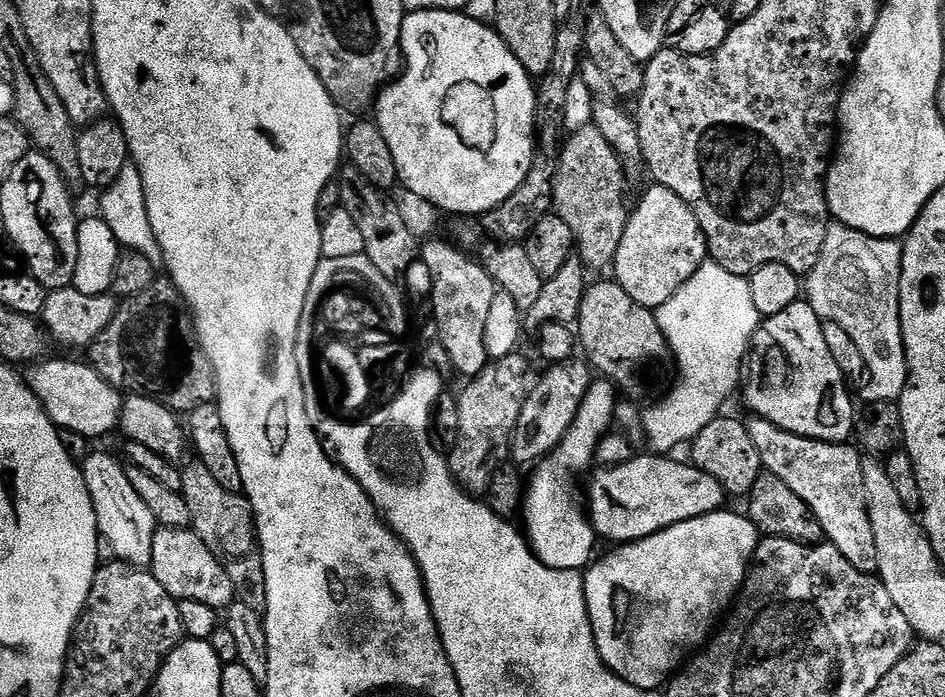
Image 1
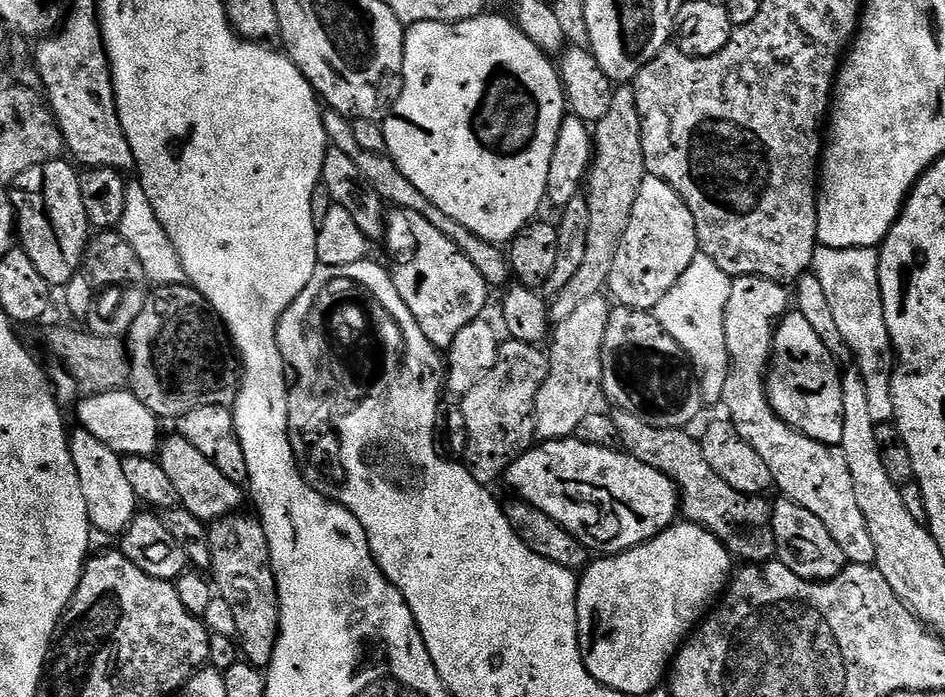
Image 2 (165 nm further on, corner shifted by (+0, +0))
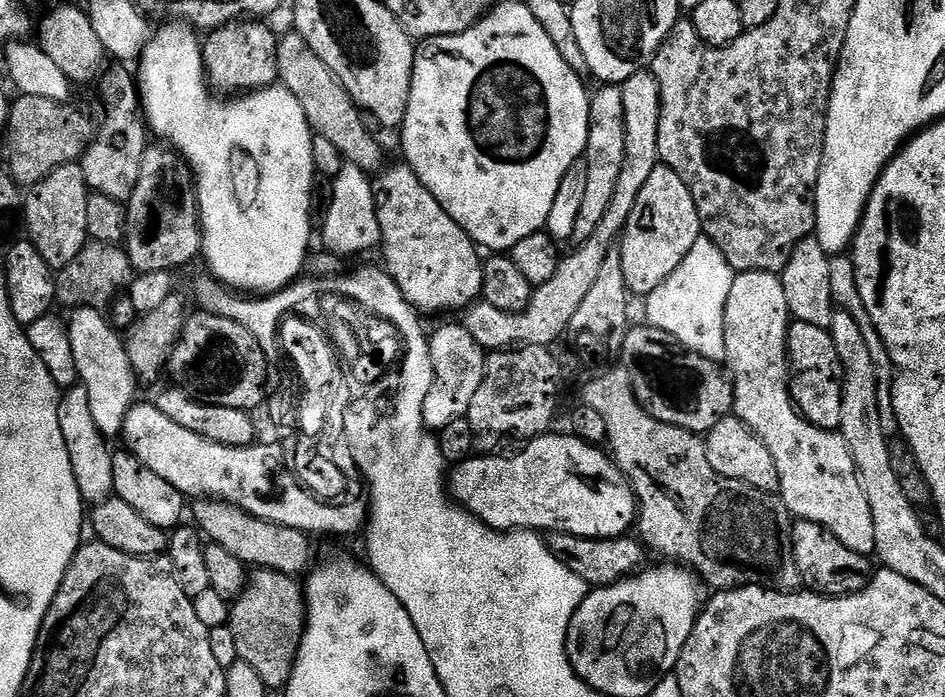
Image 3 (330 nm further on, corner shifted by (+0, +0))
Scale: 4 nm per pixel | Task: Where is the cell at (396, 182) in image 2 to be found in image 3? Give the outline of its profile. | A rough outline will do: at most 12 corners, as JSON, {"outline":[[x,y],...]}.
{"outline":[[288,30],[276,45],[279,83],[313,133],[345,165],[385,163],[376,134],[334,70]]}

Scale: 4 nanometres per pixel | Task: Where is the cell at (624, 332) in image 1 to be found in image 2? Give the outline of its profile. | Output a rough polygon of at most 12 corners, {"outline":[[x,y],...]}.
{"outline":[[613,307],[603,395],[659,428],[706,404],[652,312]]}

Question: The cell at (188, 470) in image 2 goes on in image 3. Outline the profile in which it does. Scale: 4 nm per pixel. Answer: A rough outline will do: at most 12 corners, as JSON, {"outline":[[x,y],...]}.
{"outline":[[224,500],[191,505],[195,527],[249,569],[299,577],[305,533]]}

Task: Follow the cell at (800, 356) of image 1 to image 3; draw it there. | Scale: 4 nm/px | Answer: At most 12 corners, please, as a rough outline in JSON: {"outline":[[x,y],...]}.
{"outline":[[788,325],[788,386],[804,419],[842,422],[838,350],[827,328]]}

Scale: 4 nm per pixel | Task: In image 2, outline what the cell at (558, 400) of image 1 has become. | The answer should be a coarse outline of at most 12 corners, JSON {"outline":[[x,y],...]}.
{"outline":[[609,297],[555,325],[541,441],[571,437],[602,392]]}

